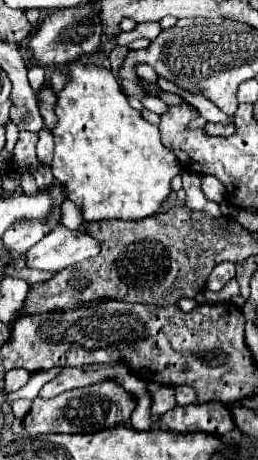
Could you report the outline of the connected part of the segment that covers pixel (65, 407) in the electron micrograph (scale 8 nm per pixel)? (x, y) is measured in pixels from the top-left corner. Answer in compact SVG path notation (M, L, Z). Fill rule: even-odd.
M106 379L82 389L64 391L54 399L34 399L32 409L24 417L28 435L40 433L96 433L122 423L128 423L136 409L136 397L128 393L118 381Z

